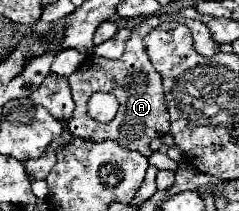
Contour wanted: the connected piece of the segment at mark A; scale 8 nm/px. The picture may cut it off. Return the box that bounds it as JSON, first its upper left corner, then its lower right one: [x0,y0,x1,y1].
[67,16,169,156]

